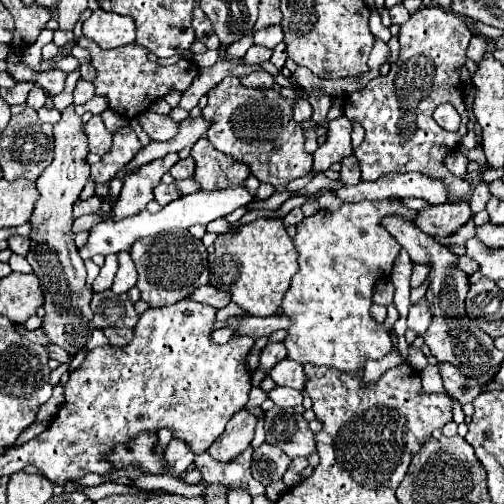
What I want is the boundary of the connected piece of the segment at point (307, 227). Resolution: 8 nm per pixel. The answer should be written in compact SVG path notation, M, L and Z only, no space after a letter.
M378 199L344 203L338 211L318 211L296 225L294 245L298 251L298 273L292 277L290 289L284 295L282 311L290 319L290 329L282 341L288 349L288 357L306 365L324 365L340 369L346 373L356 373L364 369L368 359L382 359L392 351L392 339L388 329L370 315L372 307L372 287L380 279L388 279L394 261L400 253L400 243L386 231L382 219L388 215L402 215L406 221L414 221L418 211L408 209L400 199Z

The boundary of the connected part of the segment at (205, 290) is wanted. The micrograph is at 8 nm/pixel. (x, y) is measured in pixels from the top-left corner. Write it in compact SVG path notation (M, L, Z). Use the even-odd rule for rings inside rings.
M202 285L198 287L192 295L190 295L192 301L198 301L198 303L206 303L214 309L220 309L220 307L226 307L230 303L230 295L224 295L222 291L214 289L212 285Z

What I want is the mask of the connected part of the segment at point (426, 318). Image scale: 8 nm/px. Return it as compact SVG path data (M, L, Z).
M420 299L416 305L410 305L408 313L408 329L412 329L416 335L424 335L432 323L430 309L426 307L426 299Z

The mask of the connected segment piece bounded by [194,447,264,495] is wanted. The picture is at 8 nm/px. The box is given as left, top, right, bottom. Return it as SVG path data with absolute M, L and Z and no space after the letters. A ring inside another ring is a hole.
M248 447L238 459L234 459L234 463L214 463L208 453L202 453L194 459L194 467L202 473L202 481L206 483L222 483L228 489L242 487L250 495L264 494L264 487L250 475L250 459L252 447Z

